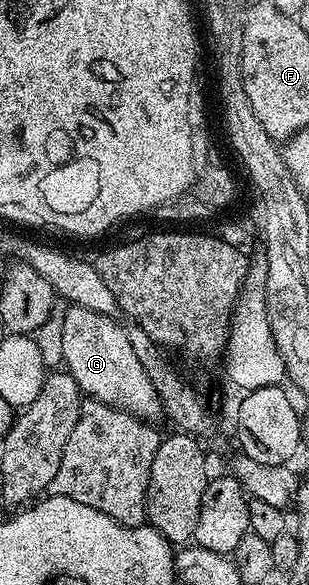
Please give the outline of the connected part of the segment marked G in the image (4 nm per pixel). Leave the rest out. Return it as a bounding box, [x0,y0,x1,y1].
[63,305,163,422]

